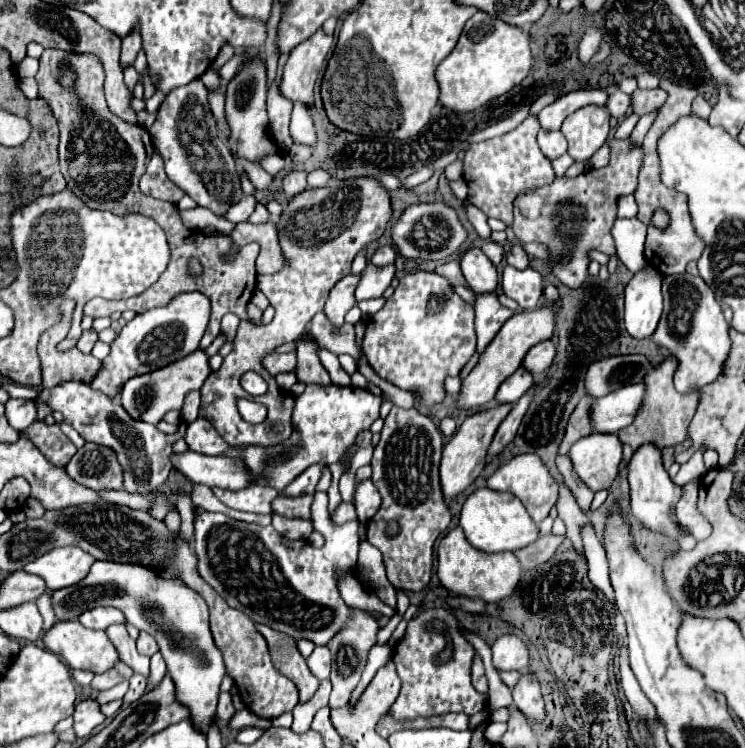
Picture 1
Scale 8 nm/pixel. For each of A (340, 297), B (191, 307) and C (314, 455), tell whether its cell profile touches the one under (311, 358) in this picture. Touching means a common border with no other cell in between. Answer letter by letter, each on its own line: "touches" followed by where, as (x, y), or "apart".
A: apart
B: apart
C: touches (318, 383)

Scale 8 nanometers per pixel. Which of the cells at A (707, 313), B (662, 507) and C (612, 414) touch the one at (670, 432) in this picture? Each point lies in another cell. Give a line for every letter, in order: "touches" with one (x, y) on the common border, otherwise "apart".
A: touches (674, 375)
B: touches (651, 441)
C: touches (637, 408)

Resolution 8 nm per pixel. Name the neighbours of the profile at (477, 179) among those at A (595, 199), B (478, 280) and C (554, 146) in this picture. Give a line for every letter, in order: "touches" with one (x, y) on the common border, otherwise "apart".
A: touches (547, 184)
B: apart
C: touches (539, 147)

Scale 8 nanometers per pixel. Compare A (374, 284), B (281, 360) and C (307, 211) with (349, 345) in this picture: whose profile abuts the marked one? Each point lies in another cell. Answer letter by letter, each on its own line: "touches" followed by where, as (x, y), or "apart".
A: apart
B: apart
C: touches (311, 319)

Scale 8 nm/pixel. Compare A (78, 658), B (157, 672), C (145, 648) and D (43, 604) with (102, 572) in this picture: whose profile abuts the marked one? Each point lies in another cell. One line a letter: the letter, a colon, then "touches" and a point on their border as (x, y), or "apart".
A: touches (67, 621)
B: touches (163, 661)
C: touches (153, 638)
D: touches (52, 607)

